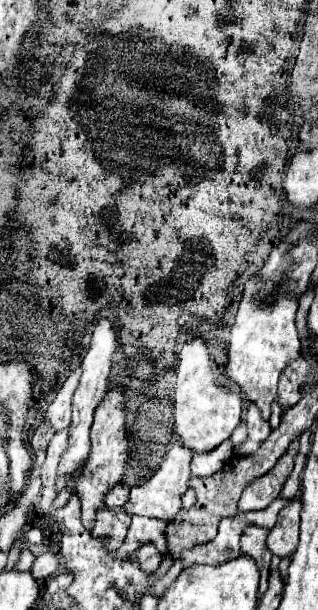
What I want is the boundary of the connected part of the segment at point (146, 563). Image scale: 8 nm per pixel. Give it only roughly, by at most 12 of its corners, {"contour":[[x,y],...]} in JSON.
{"contour":[[154,544],[138,548],[134,558],[144,572],[154,572],[162,562]]}

